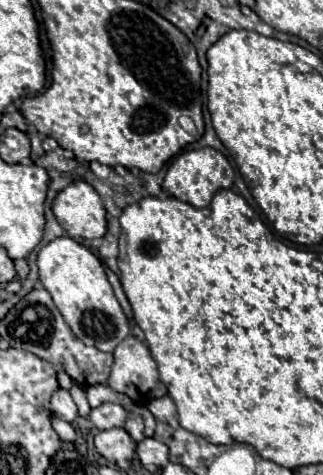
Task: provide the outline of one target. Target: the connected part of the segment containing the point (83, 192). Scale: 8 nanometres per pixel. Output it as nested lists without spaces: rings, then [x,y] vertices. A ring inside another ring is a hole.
[[[72,182],[58,192],[52,204],[58,224],[72,238],[102,238],[106,234],[106,210],[96,190],[84,182]]]

